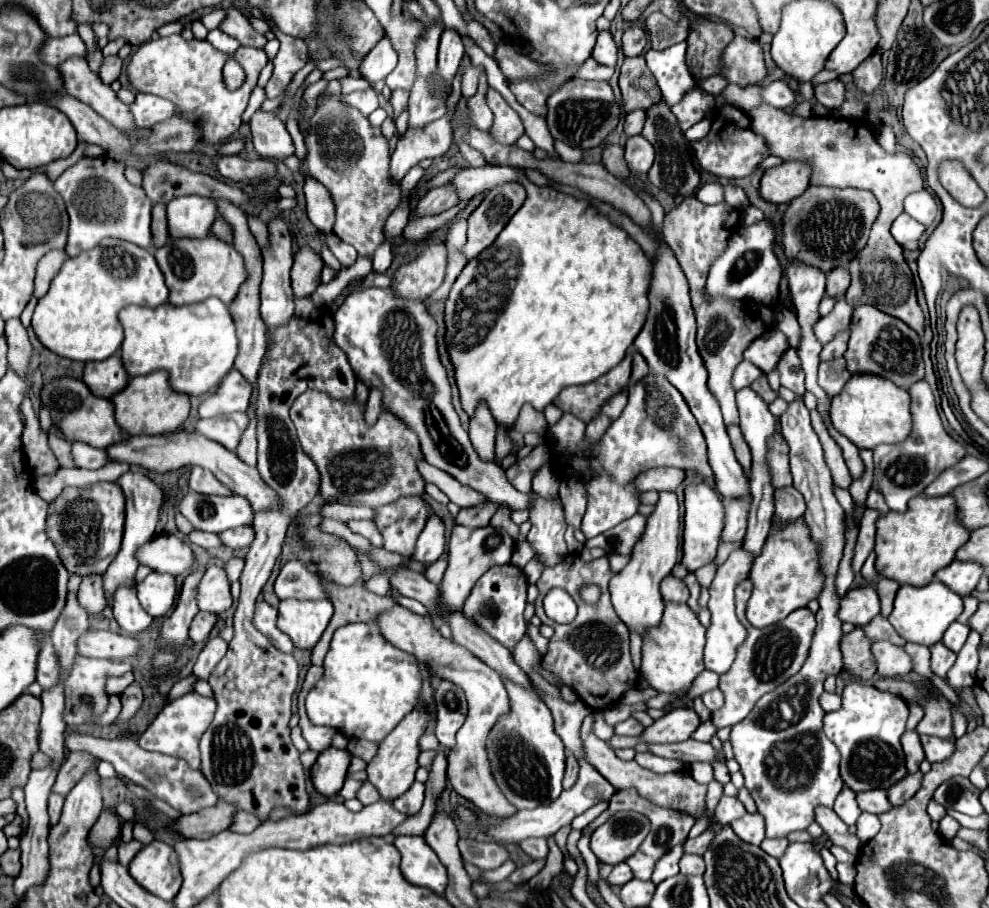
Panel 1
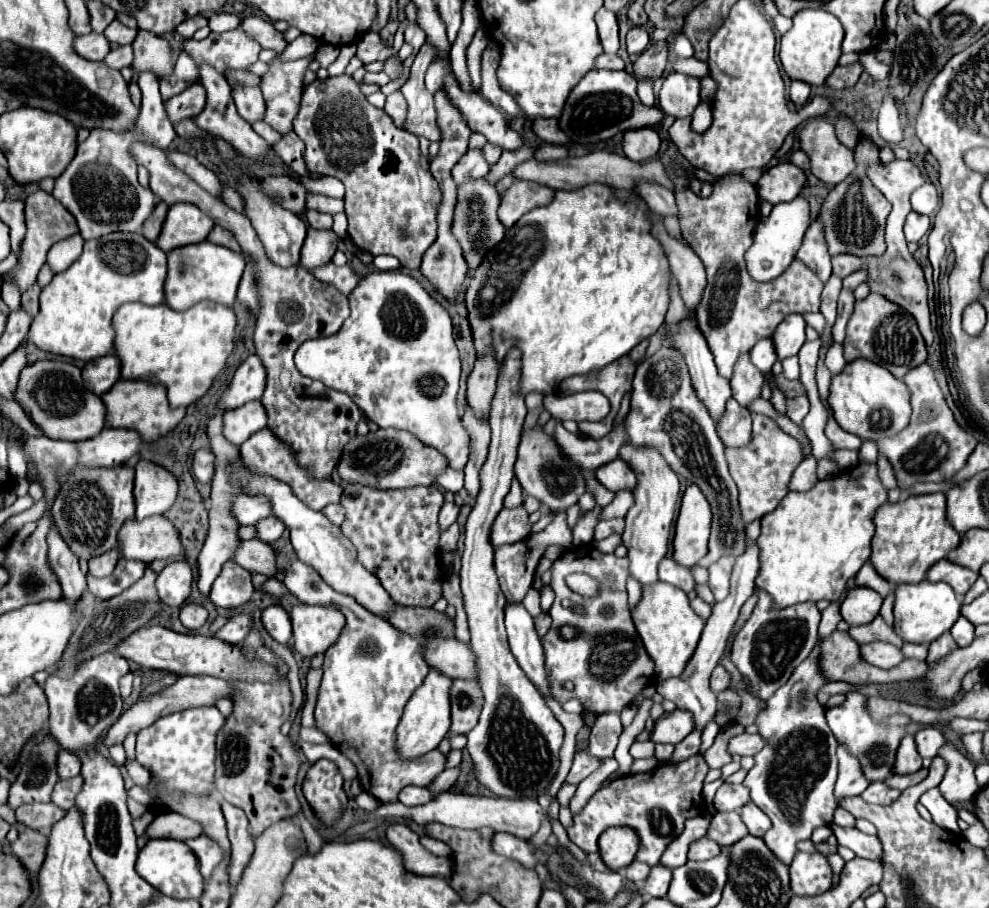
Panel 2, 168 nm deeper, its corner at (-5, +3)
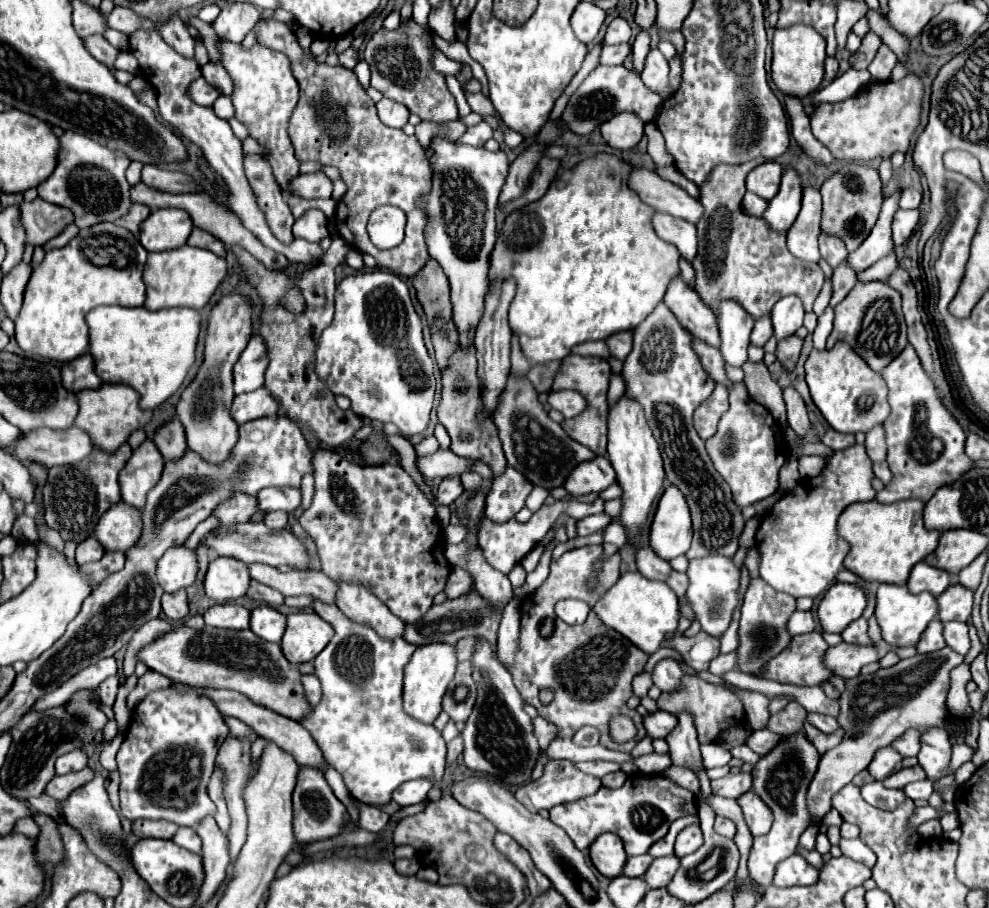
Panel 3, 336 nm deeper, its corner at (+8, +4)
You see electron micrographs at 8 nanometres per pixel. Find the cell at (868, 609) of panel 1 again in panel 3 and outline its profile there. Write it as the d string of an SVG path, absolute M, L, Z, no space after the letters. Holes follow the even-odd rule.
M836 582L818 604L818 620L824 632L844 632L844 628L862 616L866 596L860 586Z

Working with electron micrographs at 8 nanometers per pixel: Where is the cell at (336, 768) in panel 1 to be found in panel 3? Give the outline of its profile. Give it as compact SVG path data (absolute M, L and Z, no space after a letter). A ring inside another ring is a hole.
M300 766L296 776L296 786L292 792L292 802L294 802L294 834L298 842L326 840L352 828L344 804L334 796L332 788L328 786L318 768Z

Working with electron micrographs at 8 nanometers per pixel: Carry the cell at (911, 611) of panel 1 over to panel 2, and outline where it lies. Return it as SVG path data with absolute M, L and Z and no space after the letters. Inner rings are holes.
M921 581L917 585L901 583L895 587L895 607L893 607L895 633L903 641L929 645L931 641L935 641L953 627L953 623L961 615L959 609L961 609L961 601L947 583L929 583L929 581Z

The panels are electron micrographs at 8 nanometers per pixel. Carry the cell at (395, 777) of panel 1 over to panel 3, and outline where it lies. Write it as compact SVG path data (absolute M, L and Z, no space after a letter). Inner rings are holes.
M426 644L418 646L412 654L412 660L408 662L404 670L404 712L416 720L422 720L424 724L434 724L434 720L440 714L440 702L446 692L446 686L450 684L454 672L456 672L456 652L450 644Z

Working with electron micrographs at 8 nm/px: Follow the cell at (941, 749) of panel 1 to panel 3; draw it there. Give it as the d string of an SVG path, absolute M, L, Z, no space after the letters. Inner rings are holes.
M908 730L902 736L898 736L892 742L892 746L902 756L918 756L918 752L920 752L920 738L922 738L922 732L920 730Z

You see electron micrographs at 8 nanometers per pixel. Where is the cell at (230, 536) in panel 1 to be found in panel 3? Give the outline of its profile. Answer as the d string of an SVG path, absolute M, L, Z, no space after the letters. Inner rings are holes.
M268 512L262 522L272 530L282 530L288 522L288 514L286 512Z

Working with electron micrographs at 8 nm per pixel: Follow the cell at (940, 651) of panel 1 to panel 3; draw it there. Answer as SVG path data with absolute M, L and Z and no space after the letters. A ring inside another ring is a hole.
M936 618L928 624L928 628L924 630L920 642L916 644L916 650L920 654L928 654L928 652L936 652L938 648L944 648L946 642L942 638L942 622Z

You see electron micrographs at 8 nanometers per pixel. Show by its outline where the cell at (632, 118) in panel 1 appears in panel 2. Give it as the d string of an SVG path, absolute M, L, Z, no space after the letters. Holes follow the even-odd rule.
M641 79L639 81L639 99L645 105L653 105L655 103L655 89L653 89L653 81L651 79Z

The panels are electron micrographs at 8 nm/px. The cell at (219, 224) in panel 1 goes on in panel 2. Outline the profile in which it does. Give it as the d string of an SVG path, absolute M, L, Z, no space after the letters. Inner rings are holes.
M215 225L215 227L211 229L211 233L209 233L207 239L213 241L215 245L225 245L225 247L229 247L229 249L235 251L235 253L241 253L241 247L237 245L237 239L233 237L233 233L229 233L227 229L223 229L223 227L219 227L219 225Z

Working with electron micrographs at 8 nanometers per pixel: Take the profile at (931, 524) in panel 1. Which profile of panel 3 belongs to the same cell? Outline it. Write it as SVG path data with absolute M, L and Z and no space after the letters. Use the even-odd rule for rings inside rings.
M872 500L850 504L838 520L838 534L850 544L844 566L868 582L906 584L914 564L932 554L940 540L940 532L924 526L922 510L922 500L900 500L894 504Z

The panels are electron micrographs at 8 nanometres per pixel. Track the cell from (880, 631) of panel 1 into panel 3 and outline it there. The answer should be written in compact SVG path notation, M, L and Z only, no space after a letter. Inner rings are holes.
M866 618L854 620L854 622L842 632L842 638L844 638L844 642L850 642L850 644L872 646L872 640L870 640L870 636L868 636L868 622L866 622Z

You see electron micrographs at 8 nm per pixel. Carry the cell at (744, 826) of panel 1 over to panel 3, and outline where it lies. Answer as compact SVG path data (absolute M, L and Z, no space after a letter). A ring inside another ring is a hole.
M750 790L746 794L742 794L738 798L738 804L742 808L742 814L744 814L744 820L750 828L750 832L754 836L760 836L760 834L766 834L770 830L770 824L772 824L772 812L768 810L768 806Z

